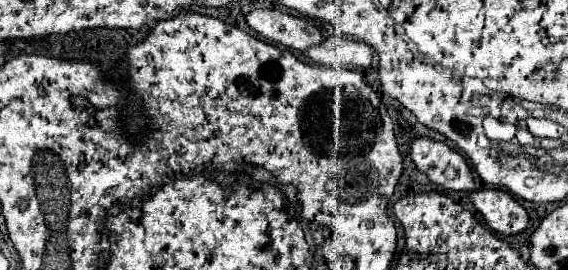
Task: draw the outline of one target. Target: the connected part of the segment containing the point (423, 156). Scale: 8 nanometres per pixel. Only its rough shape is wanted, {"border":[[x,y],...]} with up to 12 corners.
{"border":[[412,143],[412,159],[450,191],[474,191],[466,159],[446,143]]}

